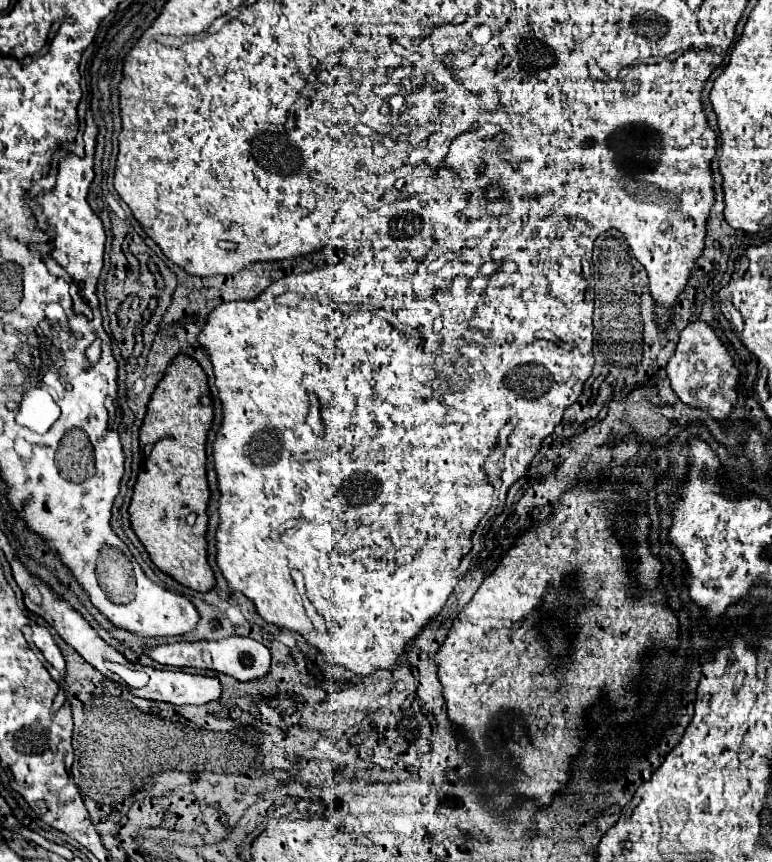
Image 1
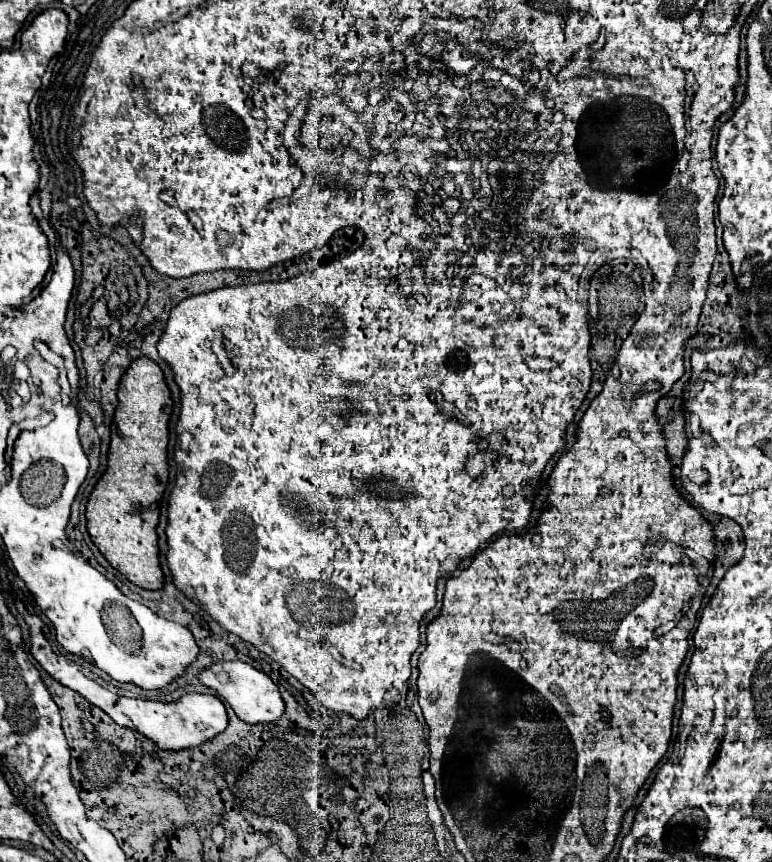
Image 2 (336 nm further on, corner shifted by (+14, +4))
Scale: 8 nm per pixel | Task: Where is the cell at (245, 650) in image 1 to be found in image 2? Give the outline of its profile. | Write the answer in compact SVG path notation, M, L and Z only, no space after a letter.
M244 662L212 664L206 670L202 670L198 678L202 684L216 690L220 698L232 706L234 714L246 724L262 724L262 722L270 724L270 722L276 722L284 714L284 702L276 684L264 672L252 668L250 664L244 664Z

